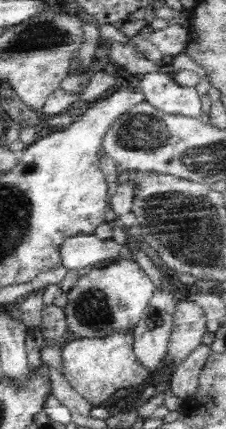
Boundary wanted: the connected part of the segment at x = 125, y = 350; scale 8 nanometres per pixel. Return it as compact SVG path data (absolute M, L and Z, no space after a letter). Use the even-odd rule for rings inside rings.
M133 328L108 332L103 336L74 337L63 343L61 349L62 374L80 395L88 399L92 408L102 405L117 390L142 383L150 373L148 367L136 358Z

